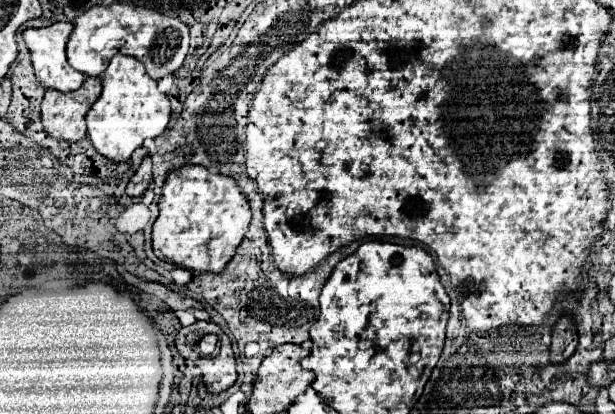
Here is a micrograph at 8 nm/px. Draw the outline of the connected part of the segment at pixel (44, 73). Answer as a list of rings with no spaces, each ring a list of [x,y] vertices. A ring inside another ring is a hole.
[[[57,22],[53,26],[47,28],[27,28],[23,32],[23,38],[27,42],[27,48],[31,52],[31,60],[33,60],[33,68],[35,68],[35,76],[37,80],[45,86],[45,88],[53,88],[53,90],[61,90],[61,92],[73,92],[77,88],[81,88],[83,80],[87,78],[85,74],[81,74],[79,70],[71,68],[65,56],[65,44],[69,40],[73,32],[73,24],[71,22]]]

